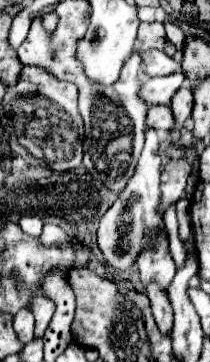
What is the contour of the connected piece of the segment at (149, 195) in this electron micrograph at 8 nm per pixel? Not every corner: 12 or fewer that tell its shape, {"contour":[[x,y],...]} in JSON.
{"contour":[[158,134],[100,220],[98,246],[124,272],[164,228]]}

